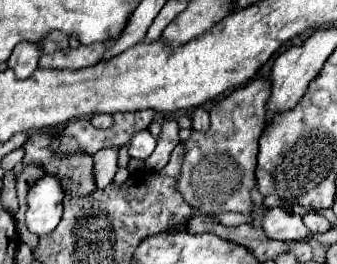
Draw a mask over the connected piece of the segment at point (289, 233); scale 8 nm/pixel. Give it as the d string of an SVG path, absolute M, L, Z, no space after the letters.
M273 207L265 211L263 231L267 237L277 239L277 241L291 241L291 239L297 241L309 235L307 227L303 225L301 215L285 207Z

